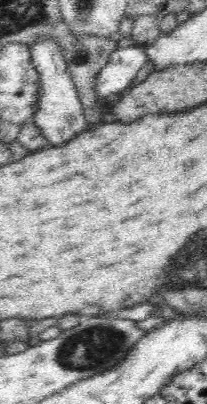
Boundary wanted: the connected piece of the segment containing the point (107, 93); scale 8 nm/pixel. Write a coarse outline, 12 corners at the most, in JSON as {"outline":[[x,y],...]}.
{"outline":[[130,43],[111,53],[95,91],[108,101],[133,84],[146,48]]}

